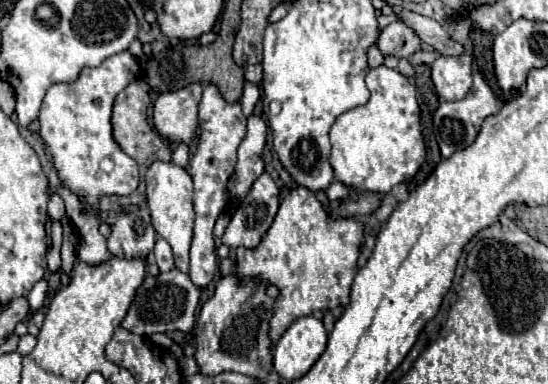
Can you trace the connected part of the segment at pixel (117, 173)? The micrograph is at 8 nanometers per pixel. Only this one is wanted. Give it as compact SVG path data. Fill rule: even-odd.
M128 50L114 54L98 68L92 68L88 78L78 76L78 80L72 84L52 84L38 114L40 134L46 142L46 150L52 154L52 162L60 174L60 180L80 198L84 198L84 202L94 210L100 196L126 196L138 188L138 164L118 148L112 138L110 124L116 94L134 82L138 74L140 64Z

